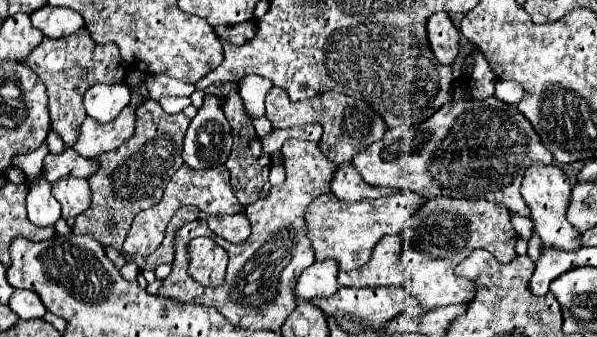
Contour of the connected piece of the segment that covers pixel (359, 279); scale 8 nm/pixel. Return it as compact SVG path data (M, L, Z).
M399 235L383 237L375 249L369 263L355 271L339 273L339 285L345 287L401 287L407 289L407 279L403 275L401 261L403 241Z

